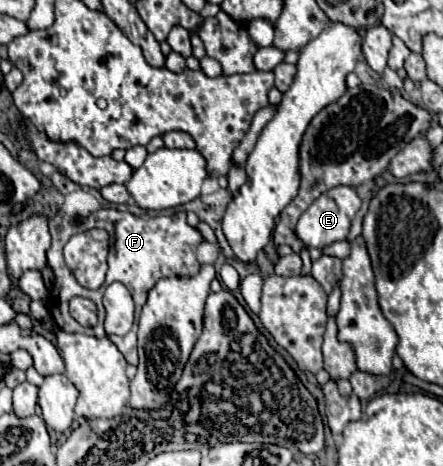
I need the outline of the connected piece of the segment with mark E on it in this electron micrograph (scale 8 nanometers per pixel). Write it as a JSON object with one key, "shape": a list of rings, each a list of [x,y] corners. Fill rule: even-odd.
{"shape":[[[341,185],[335,189],[329,189],[327,193],[323,193],[297,221],[297,237],[307,245],[307,247],[317,247],[323,249],[335,241],[343,241],[349,235],[349,227],[351,227],[351,219],[355,215],[355,211],[361,207],[361,197],[357,195],[357,191],[353,187]]]}

